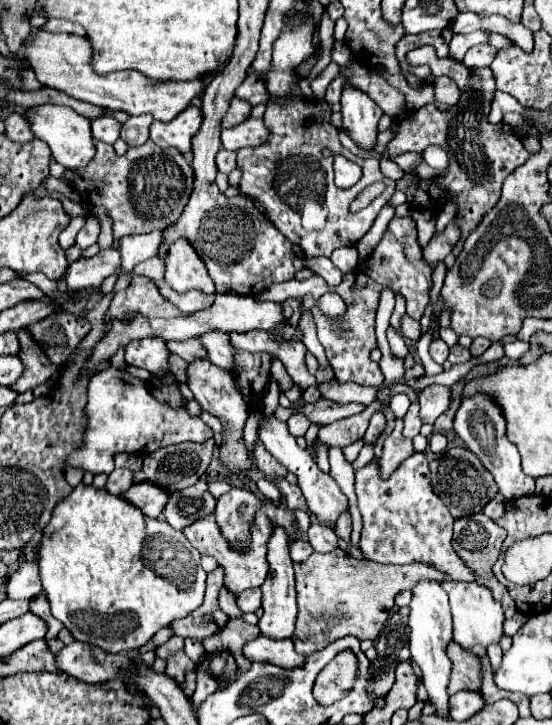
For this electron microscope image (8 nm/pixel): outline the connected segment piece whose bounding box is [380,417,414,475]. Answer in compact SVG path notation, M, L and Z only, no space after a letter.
M404 417L396 419L394 431L384 441L384 453L380 457L382 475L390 475L404 459L408 459L414 453L412 439L406 439L402 435L402 429L404 429Z

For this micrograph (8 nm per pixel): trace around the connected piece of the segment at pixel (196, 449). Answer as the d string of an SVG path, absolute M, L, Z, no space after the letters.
M208 439L204 443L180 443L158 449L144 457L142 473L148 481L170 493L186 489L206 473L214 445L214 439Z

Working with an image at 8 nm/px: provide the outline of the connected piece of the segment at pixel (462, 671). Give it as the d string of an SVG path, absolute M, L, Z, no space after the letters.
M456 641L450 643L448 655L452 659L452 675L450 675L450 695L460 691L478 691L482 687L482 659L466 649L462 649Z

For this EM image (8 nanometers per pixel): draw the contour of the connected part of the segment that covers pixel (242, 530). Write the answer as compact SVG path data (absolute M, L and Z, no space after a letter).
M234 487L218 499L218 507L214 511L216 523L234 549L248 547L250 525L262 505L262 497L246 487Z

